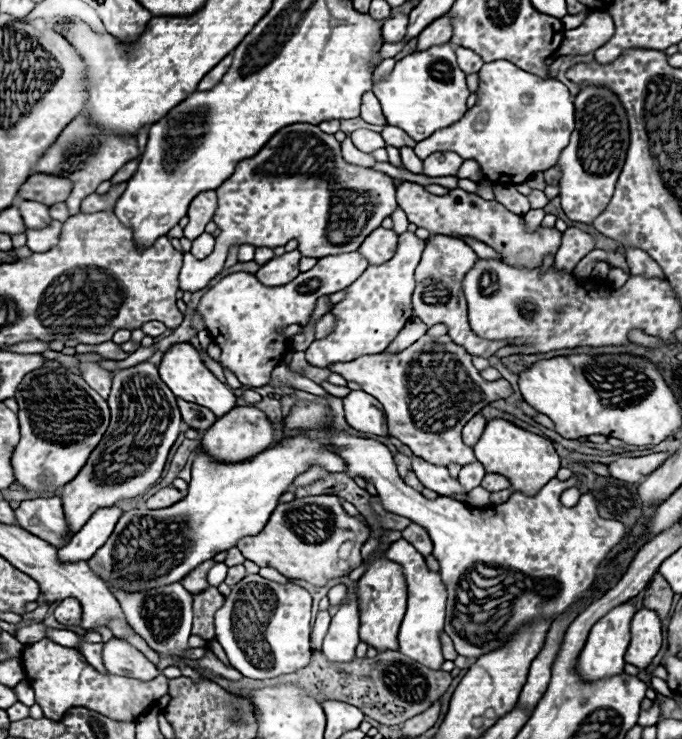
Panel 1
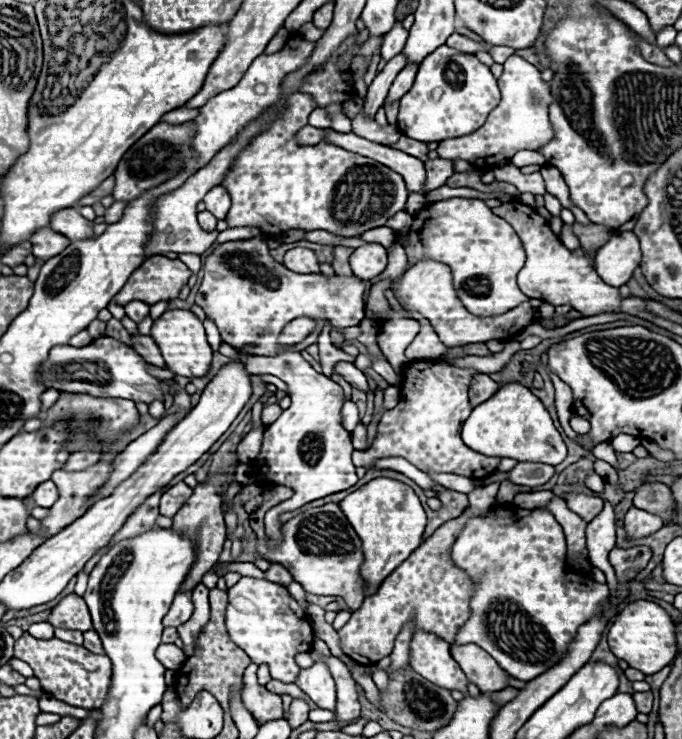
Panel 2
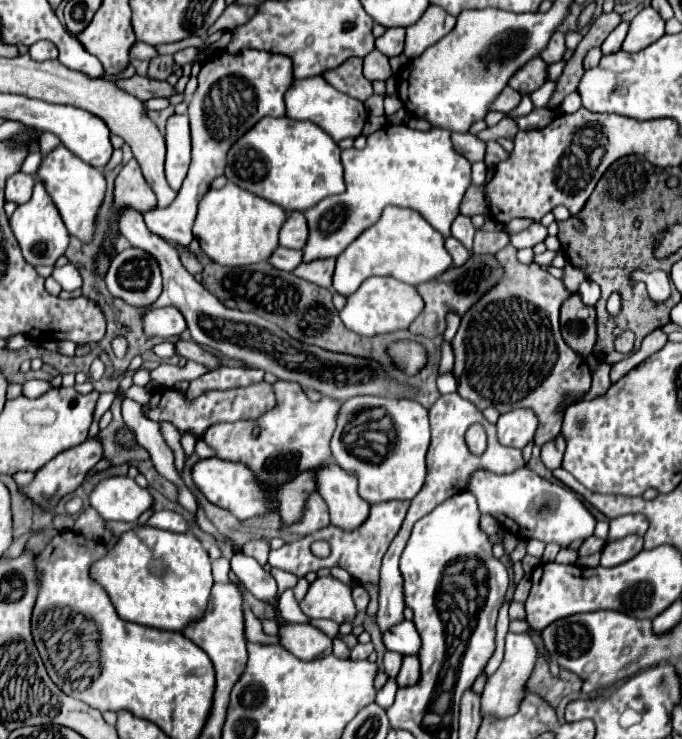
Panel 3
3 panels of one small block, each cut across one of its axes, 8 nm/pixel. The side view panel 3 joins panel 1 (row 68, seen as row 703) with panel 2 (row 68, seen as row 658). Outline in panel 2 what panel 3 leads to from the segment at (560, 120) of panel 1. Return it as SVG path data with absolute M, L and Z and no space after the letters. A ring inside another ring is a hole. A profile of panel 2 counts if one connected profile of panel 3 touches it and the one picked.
M510 56L504 62L504 72L498 78L502 92L500 104L490 112L488 120L474 134L442 140L436 148L440 158L466 160L478 168L490 168L502 160L510 160L520 150L538 150L554 138L554 128L548 116L552 104L550 84L540 78L540 72L520 56Z

